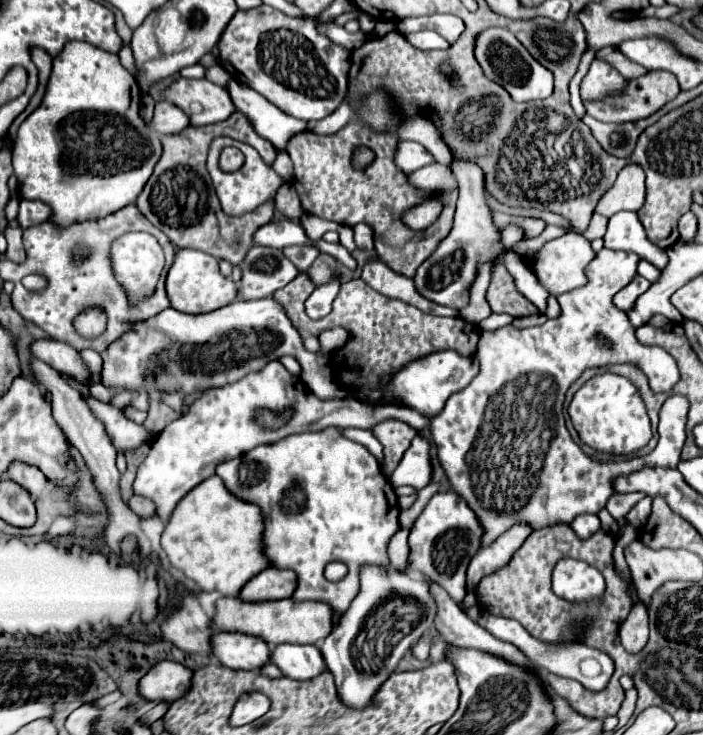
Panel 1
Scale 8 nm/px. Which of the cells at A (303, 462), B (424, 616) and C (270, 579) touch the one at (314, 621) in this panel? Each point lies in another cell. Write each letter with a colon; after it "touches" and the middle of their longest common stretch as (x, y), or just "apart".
A: touches (316, 600)
B: touches (327, 635)
C: touches (263, 600)

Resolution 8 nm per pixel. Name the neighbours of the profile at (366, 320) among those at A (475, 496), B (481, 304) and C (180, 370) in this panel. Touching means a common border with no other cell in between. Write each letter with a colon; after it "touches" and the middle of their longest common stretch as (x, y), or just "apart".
A: touches (477, 341)
B: touches (468, 321)
C: touches (285, 310)

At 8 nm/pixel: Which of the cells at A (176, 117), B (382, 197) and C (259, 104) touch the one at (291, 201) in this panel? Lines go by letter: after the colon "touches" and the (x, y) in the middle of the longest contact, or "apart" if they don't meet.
A: apart
B: touches (299, 196)
C: apart

